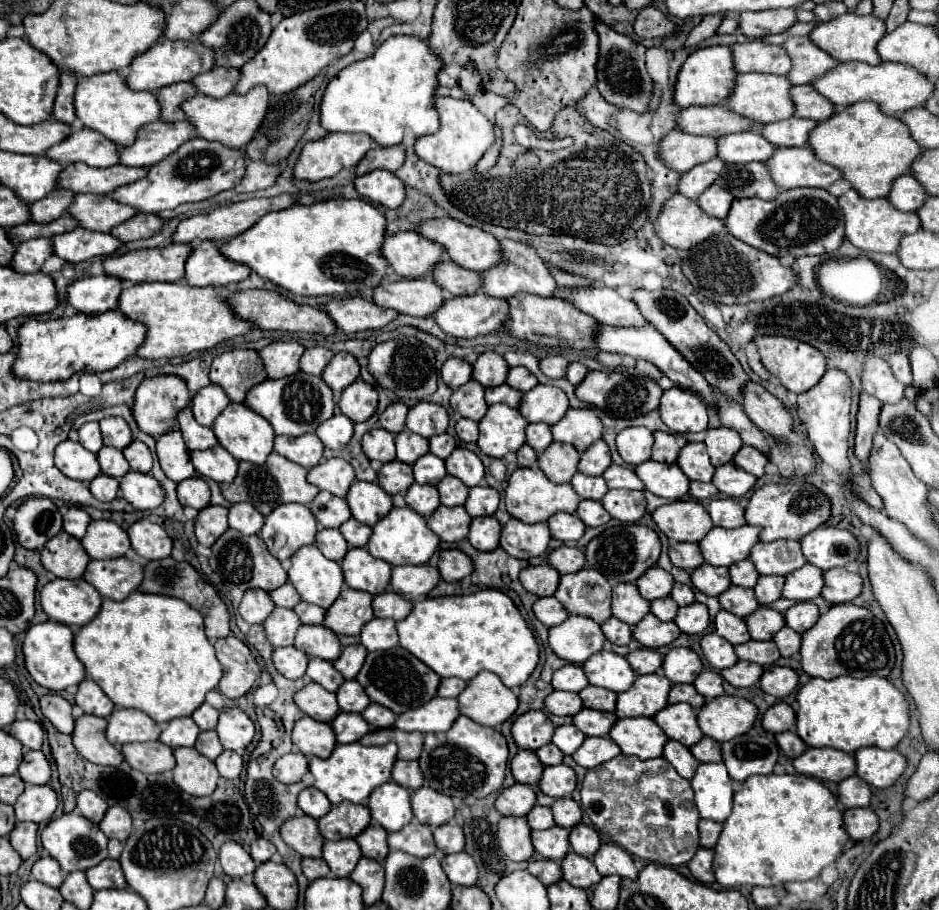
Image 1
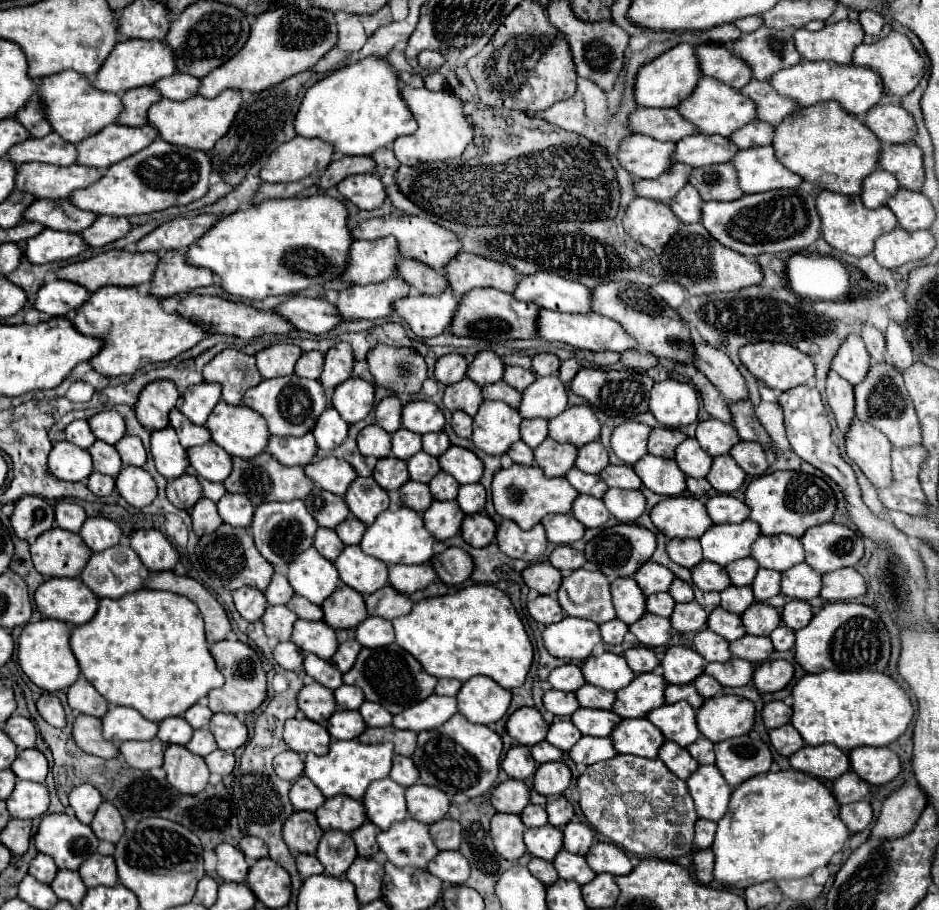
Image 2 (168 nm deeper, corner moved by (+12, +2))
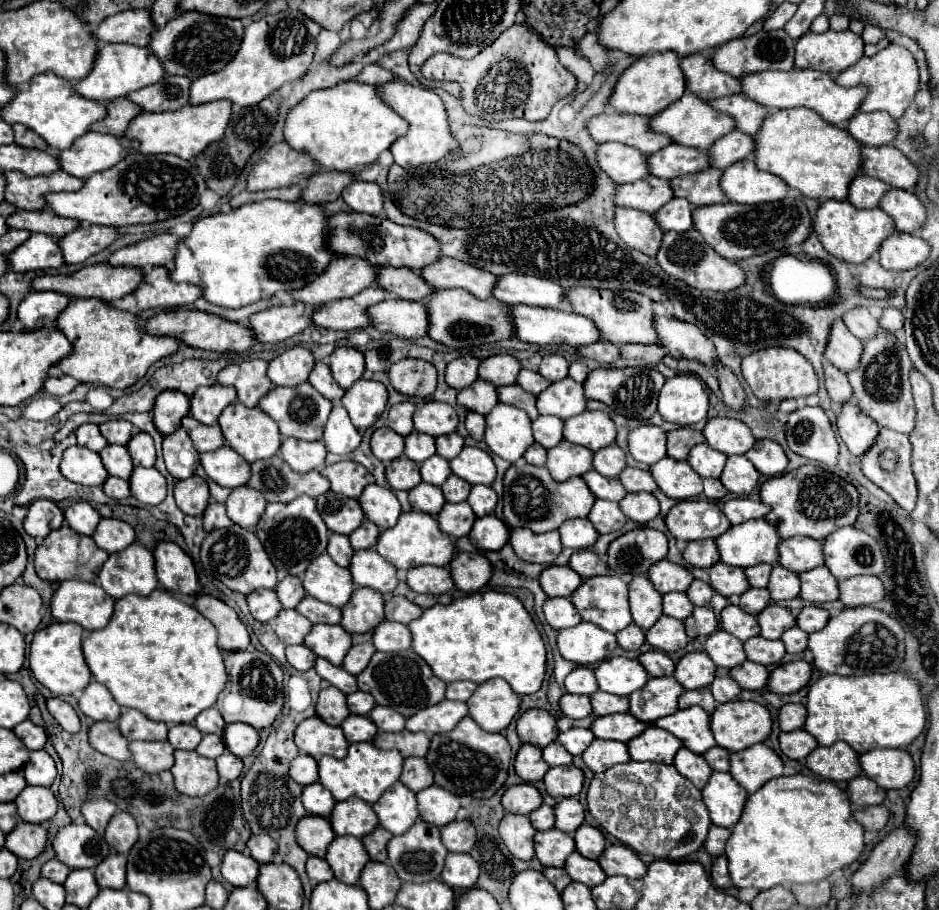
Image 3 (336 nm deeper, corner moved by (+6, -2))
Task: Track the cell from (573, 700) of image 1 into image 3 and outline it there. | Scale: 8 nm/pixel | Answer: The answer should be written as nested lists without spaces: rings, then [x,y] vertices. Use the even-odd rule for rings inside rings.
[[[564,694],[560,698],[560,708],[570,718],[586,718],[592,714],[590,698],[588,696],[576,696],[576,694]]]

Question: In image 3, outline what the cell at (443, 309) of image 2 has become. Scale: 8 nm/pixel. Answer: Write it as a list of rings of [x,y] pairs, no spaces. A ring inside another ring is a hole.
[[[400,298],[382,300],[366,310],[370,326],[380,332],[390,332],[400,338],[420,338],[428,330],[428,314],[424,304]]]

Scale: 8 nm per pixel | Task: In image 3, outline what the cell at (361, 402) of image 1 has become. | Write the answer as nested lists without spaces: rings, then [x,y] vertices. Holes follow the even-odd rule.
[[[364,378],[356,380],[342,398],[342,404],[348,410],[352,424],[360,432],[370,428],[380,418],[380,414],[386,410],[386,402],[388,402],[386,386],[382,382]]]

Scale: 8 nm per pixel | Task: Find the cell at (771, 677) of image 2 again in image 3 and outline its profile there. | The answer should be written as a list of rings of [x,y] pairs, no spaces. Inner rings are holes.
[[[792,660],[786,664],[780,664],[768,680],[768,688],[776,694],[792,694],[798,692],[808,684],[812,676],[812,664],[806,660]]]

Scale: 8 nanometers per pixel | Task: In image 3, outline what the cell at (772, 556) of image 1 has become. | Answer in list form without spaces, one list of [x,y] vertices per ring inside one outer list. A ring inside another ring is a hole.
[[[794,536],[794,538],[782,540],[778,564],[782,564],[784,568],[796,574],[818,568],[820,564],[824,564],[822,542],[808,536]]]

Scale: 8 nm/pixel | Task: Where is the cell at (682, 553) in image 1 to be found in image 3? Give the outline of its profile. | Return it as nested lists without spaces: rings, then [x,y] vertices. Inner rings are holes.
[[[714,540],[688,542],[688,546],[684,550],[684,560],[692,566],[698,566],[698,568],[710,568],[712,564],[716,564],[720,560],[716,542]]]

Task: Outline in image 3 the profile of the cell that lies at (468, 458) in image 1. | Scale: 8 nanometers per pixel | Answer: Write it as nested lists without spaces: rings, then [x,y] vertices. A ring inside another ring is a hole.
[[[466,446],[456,458],[452,458],[450,468],[456,476],[460,476],[462,480],[466,480],[472,486],[476,486],[476,484],[490,486],[496,478],[496,466],[494,466],[490,454],[486,454],[480,448],[472,448],[472,446]]]

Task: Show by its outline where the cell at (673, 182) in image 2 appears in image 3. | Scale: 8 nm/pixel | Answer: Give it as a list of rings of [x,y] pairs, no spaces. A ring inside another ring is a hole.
[[[646,176],[630,184],[620,184],[614,194],[616,206],[634,208],[648,214],[654,214],[668,200],[672,200],[672,188],[668,186],[668,182],[664,182],[664,178],[652,176]]]

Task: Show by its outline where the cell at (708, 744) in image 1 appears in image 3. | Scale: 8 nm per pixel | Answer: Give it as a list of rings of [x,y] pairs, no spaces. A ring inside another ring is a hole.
[[[714,746],[712,750],[708,750],[704,754],[704,758],[712,766],[712,770],[718,770],[718,772],[728,772],[730,770],[730,752],[726,748]]]

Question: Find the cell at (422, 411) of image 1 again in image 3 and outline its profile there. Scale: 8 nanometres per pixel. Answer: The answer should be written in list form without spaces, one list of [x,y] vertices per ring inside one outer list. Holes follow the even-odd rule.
[[[426,402],[414,412],[414,428],[430,436],[442,436],[456,432],[458,414],[450,404],[444,402]]]

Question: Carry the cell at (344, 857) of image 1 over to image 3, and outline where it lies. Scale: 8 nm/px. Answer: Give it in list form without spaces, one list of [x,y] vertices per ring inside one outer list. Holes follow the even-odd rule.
[[[336,836],[326,854],[326,862],[330,864],[334,876],[344,884],[358,884],[360,872],[368,860],[368,852],[364,850],[360,838],[354,836]]]

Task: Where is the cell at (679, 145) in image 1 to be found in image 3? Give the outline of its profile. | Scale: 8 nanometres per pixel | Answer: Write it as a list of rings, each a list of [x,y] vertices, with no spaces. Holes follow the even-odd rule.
[[[606,142],[596,148],[598,166],[616,184],[626,184],[636,178],[646,178],[648,170],[644,170],[644,158],[646,158],[644,154],[618,142]]]

